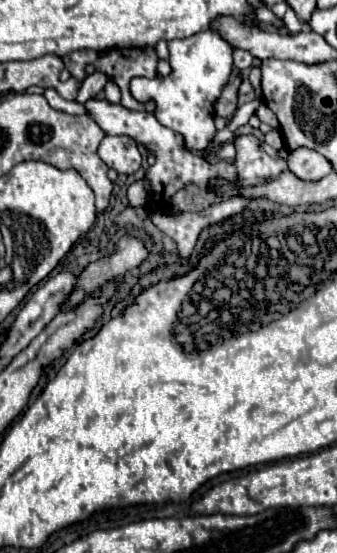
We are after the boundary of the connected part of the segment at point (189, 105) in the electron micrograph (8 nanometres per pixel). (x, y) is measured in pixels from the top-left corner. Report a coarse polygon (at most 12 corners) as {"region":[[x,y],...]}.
{"region":[[216,30],[170,40],[172,74],[135,77],[186,148],[216,136],[214,102],[234,48]]}

